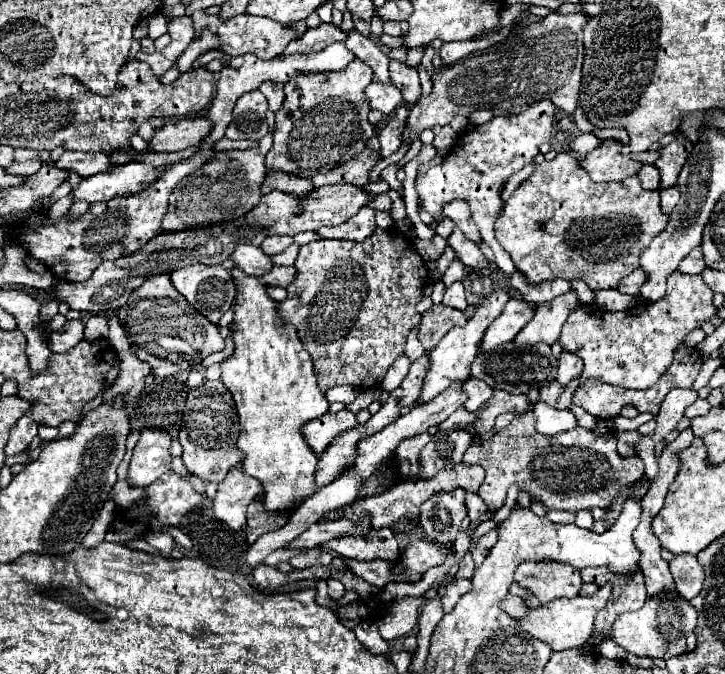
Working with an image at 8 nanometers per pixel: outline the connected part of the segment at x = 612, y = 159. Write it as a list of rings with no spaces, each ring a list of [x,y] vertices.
[[[600,140],[600,146],[588,152],[580,166],[590,174],[596,182],[612,182],[624,180],[628,176],[638,174],[644,166],[638,160],[632,160],[622,154],[622,144],[618,140]]]

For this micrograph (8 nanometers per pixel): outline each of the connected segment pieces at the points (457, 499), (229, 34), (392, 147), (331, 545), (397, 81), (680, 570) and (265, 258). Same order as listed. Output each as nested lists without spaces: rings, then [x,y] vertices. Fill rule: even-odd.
[[[456,488],[452,492],[442,492],[430,496],[420,508],[420,526],[428,540],[438,540],[448,546],[456,540],[462,520],[466,518],[464,490]]]
[[[196,10],[192,14],[192,20],[194,20],[196,38],[202,34],[202,30],[210,30],[212,34],[216,34],[220,38],[218,50],[222,50],[228,56],[256,54],[258,58],[272,60],[272,58],[280,56],[292,40],[300,38],[300,34],[286,24],[280,24],[280,22],[268,20],[268,18],[260,18],[260,16],[250,16],[250,14],[240,14],[240,16],[234,16],[228,20],[220,20],[220,16],[212,16],[212,14],[206,14],[204,10]]]
[[[398,108],[396,116],[386,124],[386,128],[380,130],[378,140],[380,140],[380,154],[382,154],[382,158],[388,158],[390,154],[394,154],[402,146],[400,136],[404,132],[404,120],[408,118],[408,112],[410,112],[408,108]]]
[[[372,528],[368,536],[342,536],[340,540],[330,540],[328,544],[322,544],[322,548],[328,548],[352,560],[386,558],[396,562],[400,556],[398,542],[390,528]]]
[[[390,60],[390,76],[392,84],[400,88],[406,102],[414,102],[420,98],[420,80],[414,68],[408,68],[404,62]]]
[[[680,554],[670,562],[670,572],[676,582],[676,590],[686,598],[692,600],[700,594],[704,582],[704,568],[692,554]]]
[[[238,246],[234,254],[230,256],[234,266],[242,268],[250,276],[262,276],[264,272],[270,272],[274,268],[274,262],[260,246]]]

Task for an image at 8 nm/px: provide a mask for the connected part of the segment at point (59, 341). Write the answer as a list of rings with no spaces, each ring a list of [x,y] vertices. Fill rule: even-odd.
[[[70,320],[64,324],[64,328],[60,328],[58,332],[52,332],[48,336],[48,348],[54,354],[64,354],[66,350],[74,348],[80,340],[82,340],[82,332],[84,326],[80,320]]]

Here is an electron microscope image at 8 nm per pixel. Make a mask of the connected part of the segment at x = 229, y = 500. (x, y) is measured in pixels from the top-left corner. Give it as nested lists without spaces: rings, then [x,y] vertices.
[[[232,468],[228,476],[218,484],[214,500],[214,514],[226,522],[232,530],[240,530],[246,524],[246,506],[260,494],[260,482],[244,476],[240,468]]]

